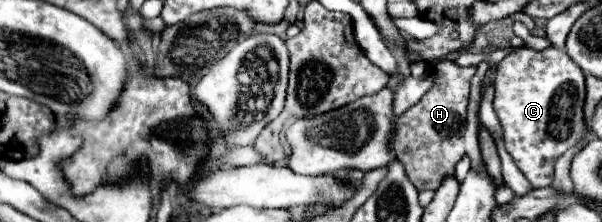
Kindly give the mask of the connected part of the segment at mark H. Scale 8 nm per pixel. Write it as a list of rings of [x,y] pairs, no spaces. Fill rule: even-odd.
[[[448,58],[432,62],[430,76],[434,76],[434,86],[396,124],[396,158],[406,166],[406,174],[418,190],[436,190],[446,176],[454,174],[454,166],[464,156],[462,132],[466,126],[470,78],[474,74],[474,66],[460,68]]]

